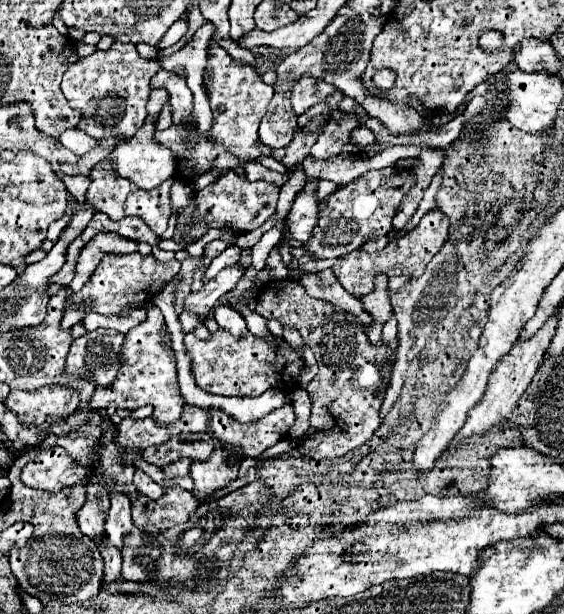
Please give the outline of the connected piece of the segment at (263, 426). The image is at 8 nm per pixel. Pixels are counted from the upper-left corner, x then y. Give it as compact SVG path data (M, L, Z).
M286 404L278 410L272 410L268 416L256 420L256 422L248 422L248 424L240 424L236 420L232 420L226 412L222 410L210 410L210 426L214 436L218 438L218 442L222 444L222 448L226 448L228 454L228 464L238 464L242 458L256 458L260 456L266 448L274 446L276 442L280 442L280 438L284 438L284 432L290 430L290 426L294 424L296 414L292 404Z

